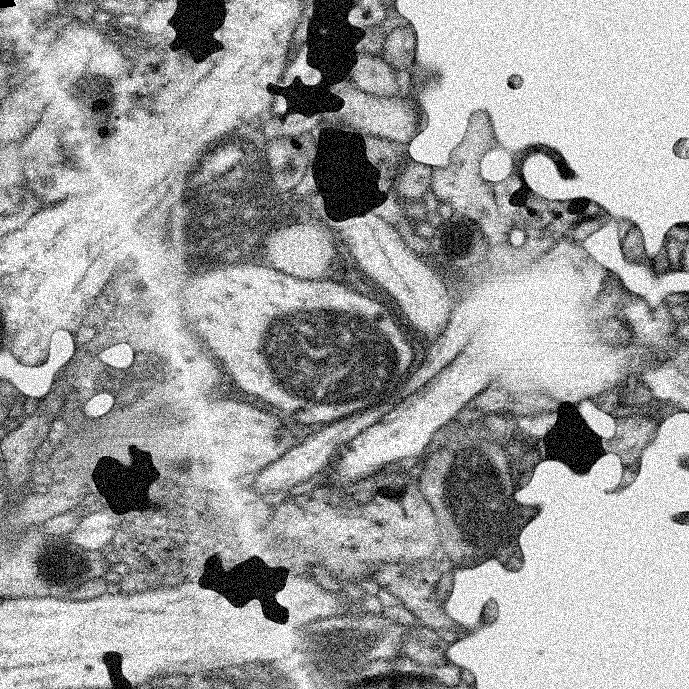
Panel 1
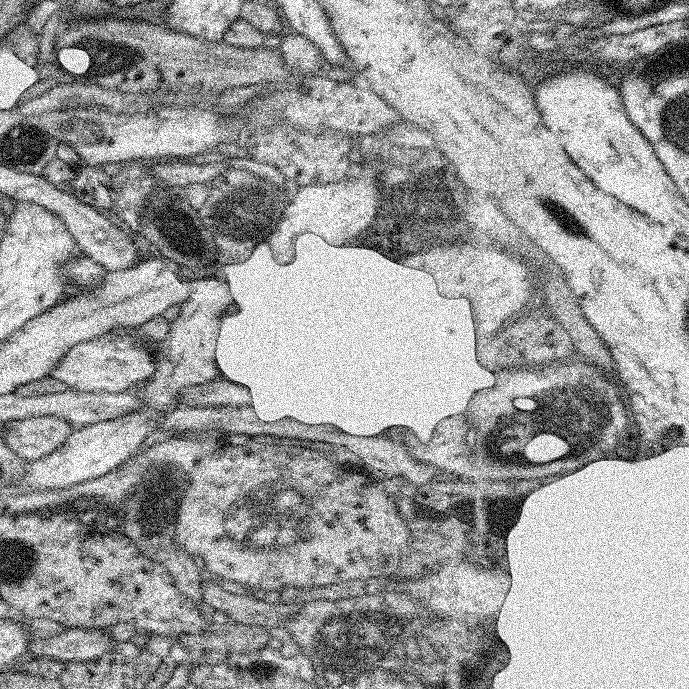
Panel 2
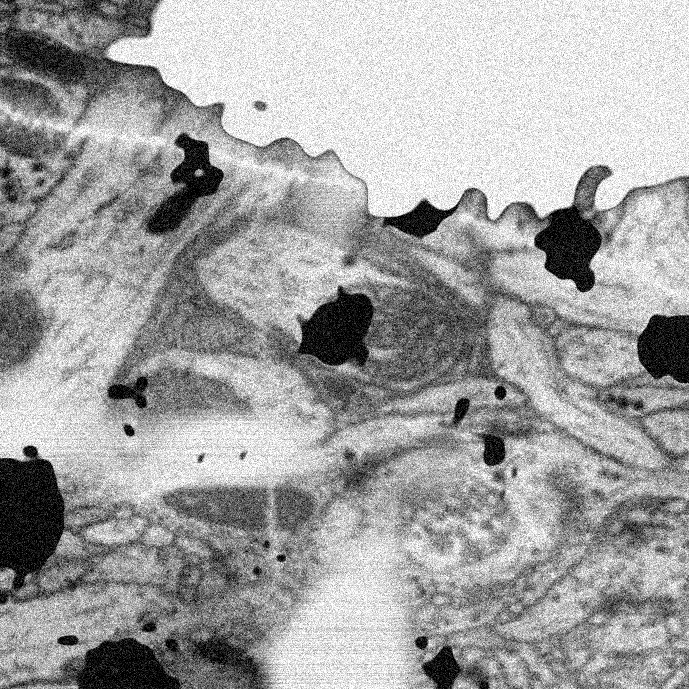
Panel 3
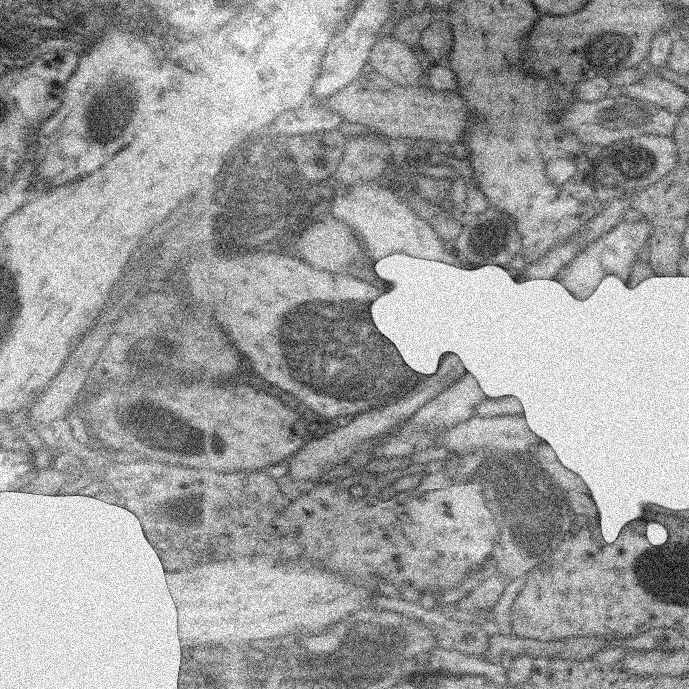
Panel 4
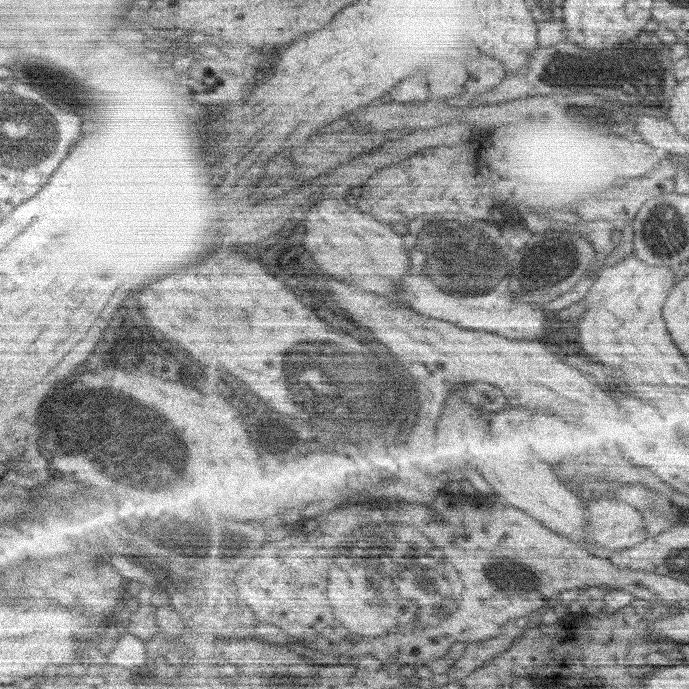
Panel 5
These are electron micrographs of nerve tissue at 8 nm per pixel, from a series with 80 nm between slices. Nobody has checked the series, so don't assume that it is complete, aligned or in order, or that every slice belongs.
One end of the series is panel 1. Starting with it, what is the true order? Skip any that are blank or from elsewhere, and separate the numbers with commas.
1, 4, 2, 3, 5

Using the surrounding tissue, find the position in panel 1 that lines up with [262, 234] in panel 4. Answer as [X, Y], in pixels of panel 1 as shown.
[232, 240]

